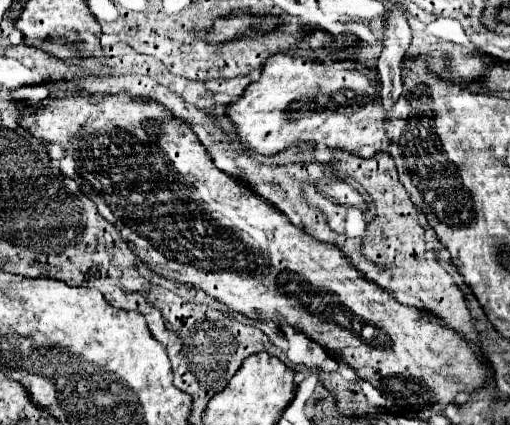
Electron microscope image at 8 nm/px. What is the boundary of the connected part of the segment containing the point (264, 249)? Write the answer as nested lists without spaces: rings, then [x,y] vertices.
[[[118,93],[118,95],[90,95],[90,97],[64,97],[64,99],[44,99],[40,101],[40,105],[46,107],[44,113],[28,113],[22,117],[20,125],[24,129],[28,129],[36,139],[44,141],[44,145],[50,151],[50,157],[56,159],[60,163],[60,171],[62,175],[74,179],[80,187],[80,191],[92,199],[98,207],[98,213],[112,223],[122,239],[130,245],[130,249],[140,257],[142,263],[146,263],[154,273],[178,281],[178,283],[190,283],[198,289],[202,289],[206,295],[218,299],[220,303],[224,303],[226,307],[240,311],[246,317],[252,319],[272,319],[276,323],[288,323],[292,325],[296,331],[302,331],[306,337],[310,337],[312,341],[320,343],[322,347],[326,347],[326,351],[330,355],[336,355],[338,351],[342,353],[342,357],[346,359],[346,363],[356,371],[356,375],[368,383],[372,383],[386,399],[388,399],[388,407],[396,405],[400,409],[420,409],[422,405],[430,405],[430,403],[438,403],[438,405],[448,405],[454,403],[456,395],[460,391],[470,393],[474,389],[478,389],[484,383],[484,367],[478,361],[478,357],[472,353],[472,347],[458,337],[456,331],[440,325],[440,323],[428,323],[418,315],[418,309],[408,307],[398,303],[392,293],[376,287],[372,281],[364,279],[354,267],[352,263],[342,255],[342,251],[332,245],[332,243],[322,243],[314,237],[310,237],[308,233],[304,233],[302,229],[298,229],[296,225],[290,223],[290,219],[280,213],[274,205],[270,205],[266,199],[252,195],[248,189],[244,189],[240,183],[234,181],[234,177],[226,175],[224,171],[216,169],[210,155],[206,153],[204,145],[198,141],[198,137],[192,133],[192,129],[178,121],[176,117],[172,117],[172,113],[168,109],[164,109],[162,105],[154,103],[154,101],[138,101],[128,97],[126,93]]]

